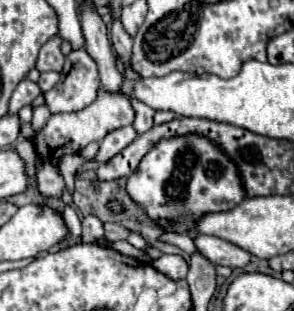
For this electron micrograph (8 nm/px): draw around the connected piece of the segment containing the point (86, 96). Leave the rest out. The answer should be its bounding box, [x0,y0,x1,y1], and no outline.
[44,50,100,114]

